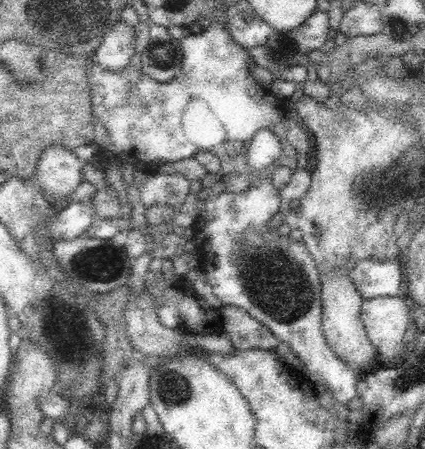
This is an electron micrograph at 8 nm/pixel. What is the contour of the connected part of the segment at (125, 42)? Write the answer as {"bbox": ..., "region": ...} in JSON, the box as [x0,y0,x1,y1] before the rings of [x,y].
{"bbox":[91,19,136,69],"region":[[[120,19],[102,38],[91,60],[106,69],[124,69],[135,54],[136,31],[134,26]]]}

